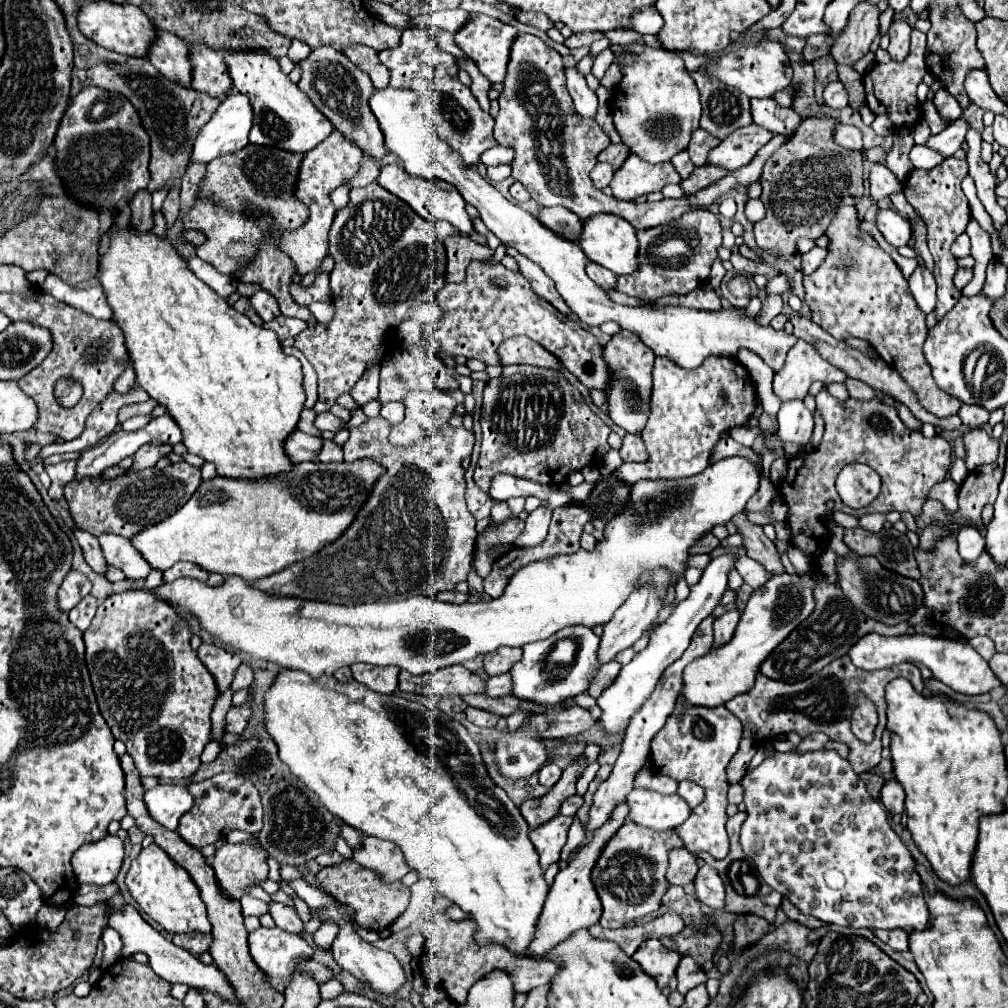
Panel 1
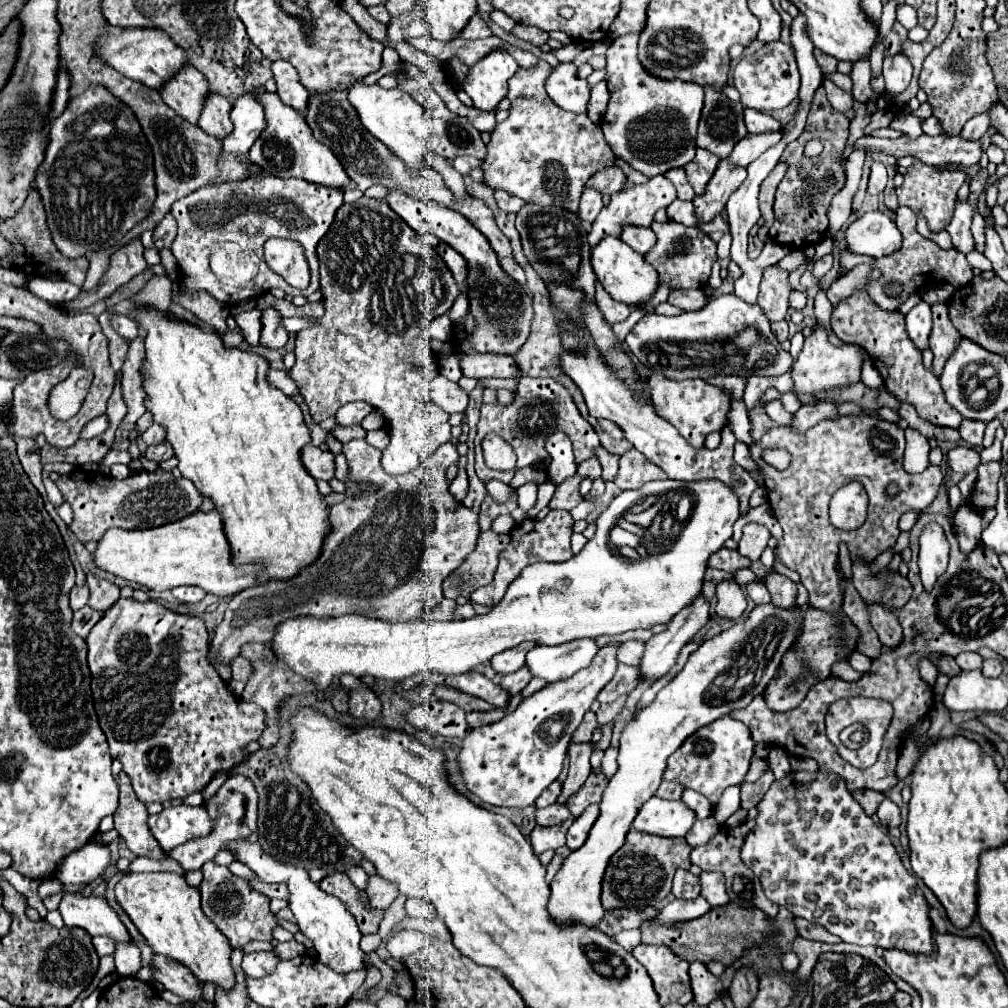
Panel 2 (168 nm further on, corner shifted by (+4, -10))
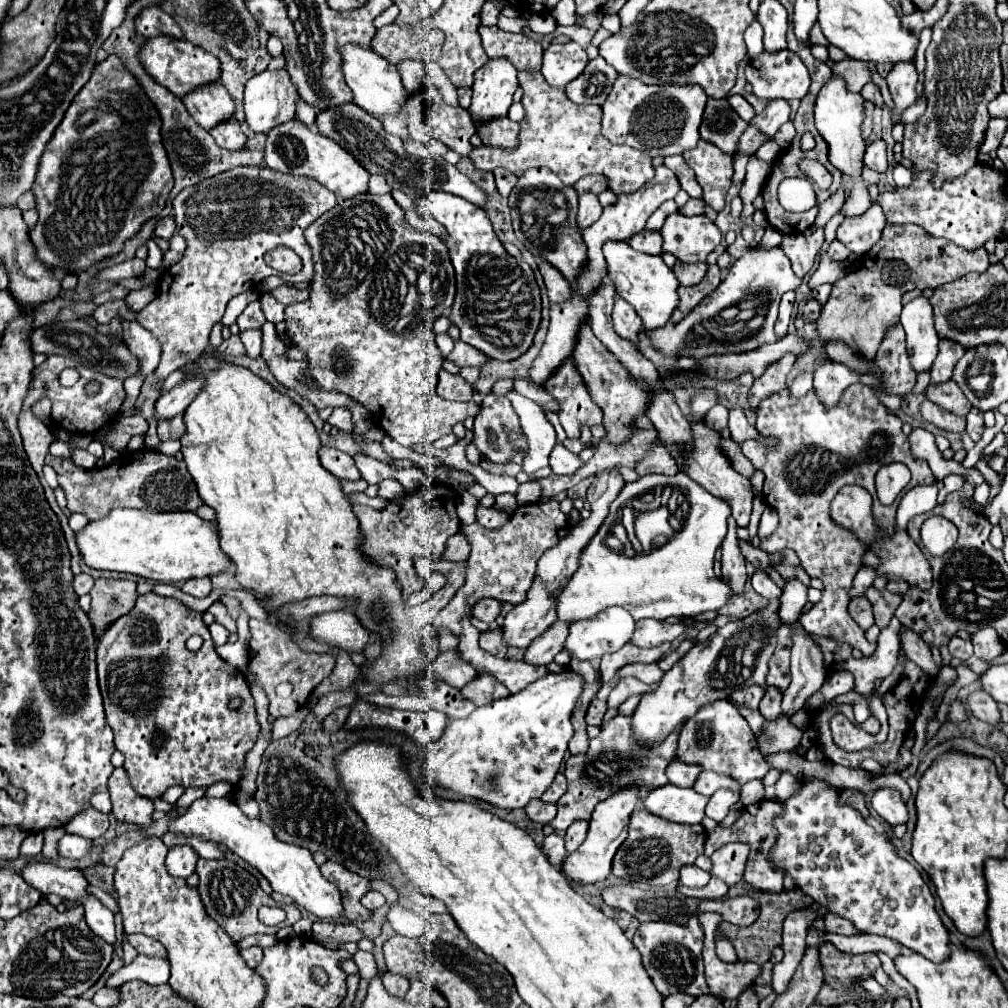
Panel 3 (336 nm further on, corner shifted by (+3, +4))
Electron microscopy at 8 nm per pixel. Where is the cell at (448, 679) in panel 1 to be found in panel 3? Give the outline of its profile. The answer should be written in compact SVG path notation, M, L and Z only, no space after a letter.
M557 500L519 506L517 512L509 518L509 522L497 530L487 530L481 524L471 524L471 526L463 528L471 542L471 556L469 556L469 564L467 564L467 582L453 596L453 600L437 614L433 628L435 628L437 636L439 636L441 628L451 630L459 638L459 644L457 644L459 656L463 660L471 662L471 666L475 668L477 674L489 674L497 682L507 686L507 690L511 694L523 690L527 684L545 676L547 668L533 666L523 660L517 660L517 662L499 660L493 654L483 652L477 642L477 630L471 630L471 622L469 622L471 608L479 598L509 598L509 604L519 604L521 600L525 600L525 594L527 594L529 586L533 584L537 560L541 558L541 554L545 550L549 550L551 546L557 546L561 536L565 536L565 528L569 528L569 518L567 518L567 514L561 512Z

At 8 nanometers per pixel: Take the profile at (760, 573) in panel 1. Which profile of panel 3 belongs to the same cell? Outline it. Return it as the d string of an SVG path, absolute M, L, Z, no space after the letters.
M757 570L751 578L751 584L755 588L755 592L759 592L761 596L765 598L779 598L781 596L781 588L763 572L763 570Z

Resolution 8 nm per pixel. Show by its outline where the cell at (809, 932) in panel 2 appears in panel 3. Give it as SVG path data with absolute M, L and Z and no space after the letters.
M827 912L823 916L823 922L825 922L825 930L827 932L833 932L833 934L857 934L857 928L849 920L839 918L837 914Z

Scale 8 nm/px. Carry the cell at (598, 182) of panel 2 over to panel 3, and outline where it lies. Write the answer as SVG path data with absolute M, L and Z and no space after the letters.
M591 174L591 176L581 178L573 188L575 188L579 194L583 194L583 192L599 194L599 192L607 190L607 182L605 182L605 176L603 176L603 174Z

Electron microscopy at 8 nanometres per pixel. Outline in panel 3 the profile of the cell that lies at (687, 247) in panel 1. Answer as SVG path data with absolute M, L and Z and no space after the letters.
M679 210L667 216L661 236L663 252L689 264L705 262L721 242L719 228L707 216L683 216Z

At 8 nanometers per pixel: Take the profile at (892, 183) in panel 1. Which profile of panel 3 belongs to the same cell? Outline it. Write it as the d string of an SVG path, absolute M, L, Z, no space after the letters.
M883 140L873 142L865 152L865 166L883 174L887 170L887 154L885 154L885 150L887 150L887 144Z

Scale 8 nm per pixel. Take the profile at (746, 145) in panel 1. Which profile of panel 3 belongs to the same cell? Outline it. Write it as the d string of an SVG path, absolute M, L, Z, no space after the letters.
M771 100L767 104L767 108L749 122L749 126L761 130L761 134L771 138L789 120L789 112L791 112L791 108L789 108L787 100Z

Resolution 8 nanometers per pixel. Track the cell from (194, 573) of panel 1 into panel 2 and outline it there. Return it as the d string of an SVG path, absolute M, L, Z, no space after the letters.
M174 588L172 594L174 594L180 602L184 602L184 604L200 602L200 600L206 596L206 592L200 590L200 588Z

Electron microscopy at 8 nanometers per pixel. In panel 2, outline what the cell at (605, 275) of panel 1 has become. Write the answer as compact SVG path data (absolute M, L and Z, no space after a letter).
M596 284L596 302L604 312L604 318L608 320L608 324L624 322L630 316L630 308L626 304L616 304L616 300L612 300L612 296L608 296L608 292L600 288L600 284Z

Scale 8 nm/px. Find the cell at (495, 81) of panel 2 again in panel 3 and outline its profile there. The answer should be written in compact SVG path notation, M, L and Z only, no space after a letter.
M489 58L485 66L475 72L473 82L473 100L471 100L471 116L473 120L491 120L497 116L505 116L513 94L519 88L517 70L505 58Z

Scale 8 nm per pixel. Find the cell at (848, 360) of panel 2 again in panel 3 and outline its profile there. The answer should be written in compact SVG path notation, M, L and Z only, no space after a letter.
M891 224L883 230L883 238L863 254L857 266L859 268L833 284L831 296L815 322L817 338L821 342L845 342L851 350L857 350L861 358L873 360L885 336L885 328L899 322L901 296L907 288L937 288L969 272L985 272L989 268L989 256L985 248L969 252L945 238L933 238L917 224Z

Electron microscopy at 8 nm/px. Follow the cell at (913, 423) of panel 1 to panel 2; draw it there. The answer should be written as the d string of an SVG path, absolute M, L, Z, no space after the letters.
M908 428L906 430L906 452L904 452L904 470L910 474L924 472L930 464L928 460L930 444L928 438L924 438L920 432Z

